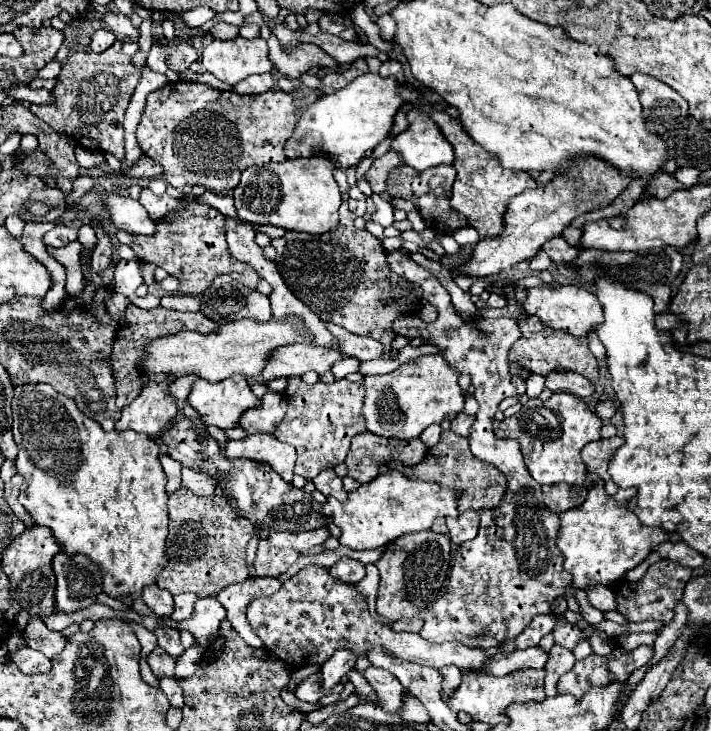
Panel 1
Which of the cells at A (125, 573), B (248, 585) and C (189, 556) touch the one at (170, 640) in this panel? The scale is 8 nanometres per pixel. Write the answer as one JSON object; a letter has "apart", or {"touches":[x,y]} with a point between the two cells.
{"A":"apart","B":"apart","C":"apart"}

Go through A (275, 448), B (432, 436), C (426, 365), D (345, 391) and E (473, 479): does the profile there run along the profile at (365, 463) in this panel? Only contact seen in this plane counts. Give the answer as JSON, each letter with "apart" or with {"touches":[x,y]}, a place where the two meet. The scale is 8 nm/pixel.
{"A":"apart","B":{"touches":[423,442]},"C":{"touches":[390,437]},"D":{"touches":[351,442]},"E":{"touches":[408,465]}}

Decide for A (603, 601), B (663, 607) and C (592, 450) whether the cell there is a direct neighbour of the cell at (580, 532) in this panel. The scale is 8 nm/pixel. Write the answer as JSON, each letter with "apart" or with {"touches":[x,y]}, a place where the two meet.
{"A":{"touches":[597,586]},"B":{"touches":[617,580]},"C":{"touches":[605,490]}}

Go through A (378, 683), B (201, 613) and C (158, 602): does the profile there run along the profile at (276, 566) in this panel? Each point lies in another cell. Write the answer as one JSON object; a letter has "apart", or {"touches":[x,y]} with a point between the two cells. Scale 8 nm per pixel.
{"A":"apart","B":"apart","C":"apart"}

